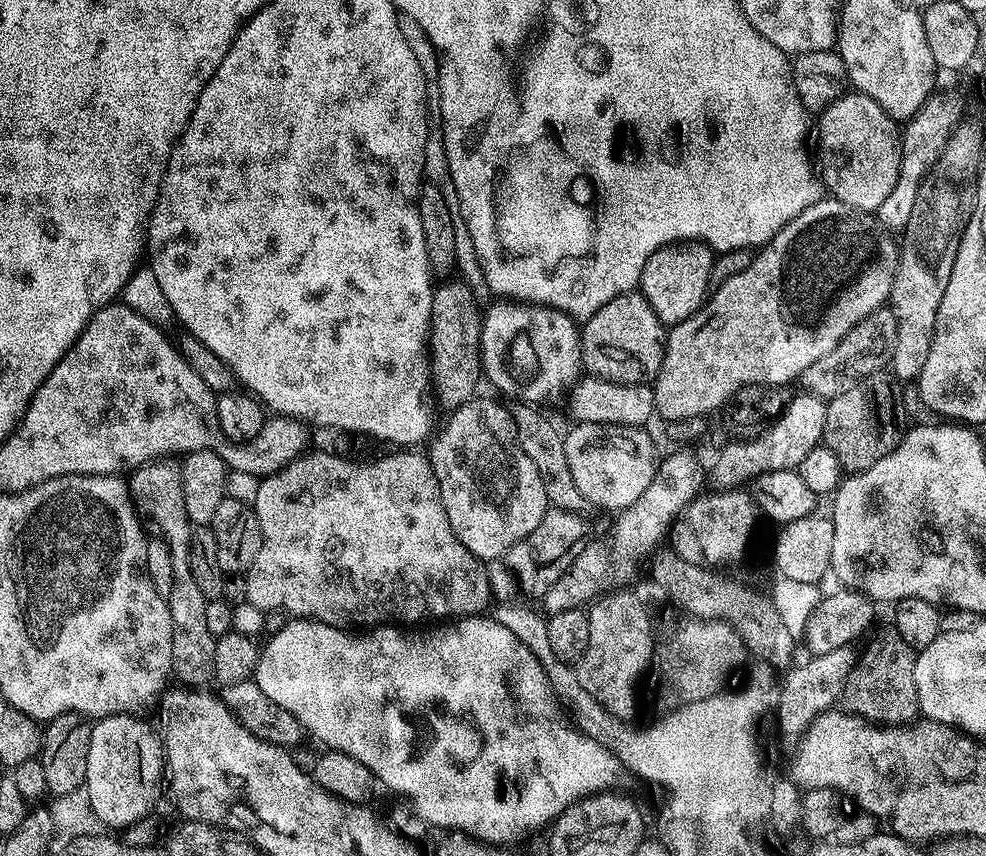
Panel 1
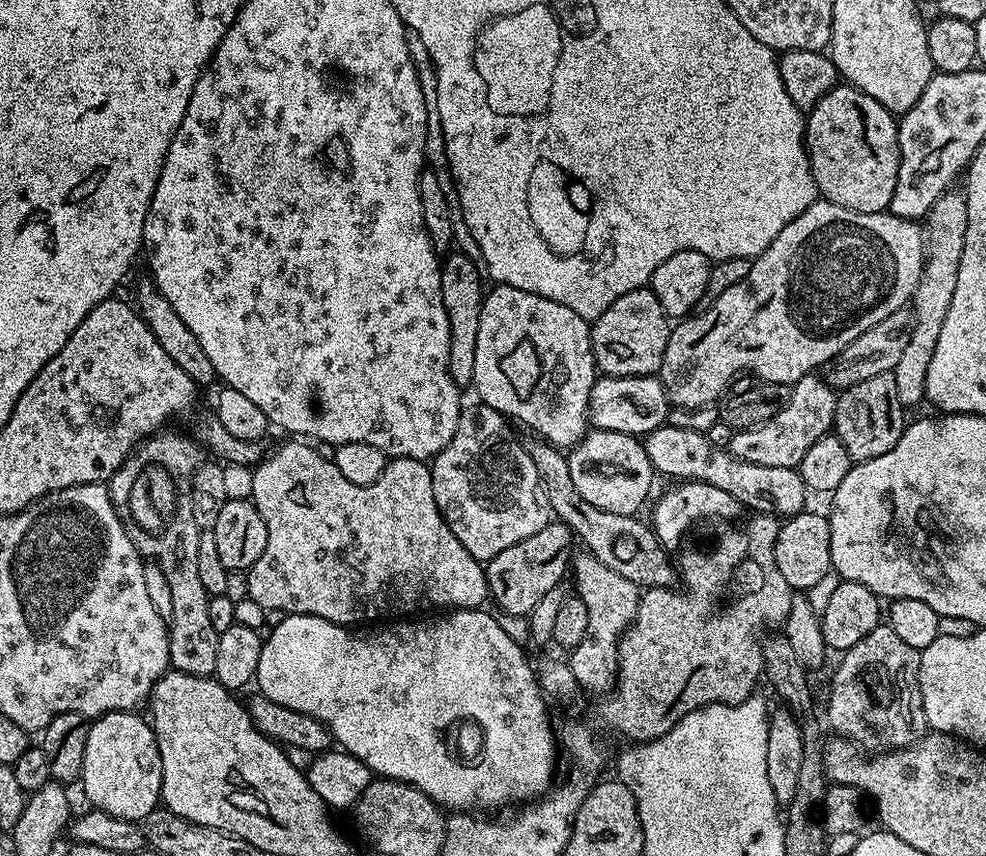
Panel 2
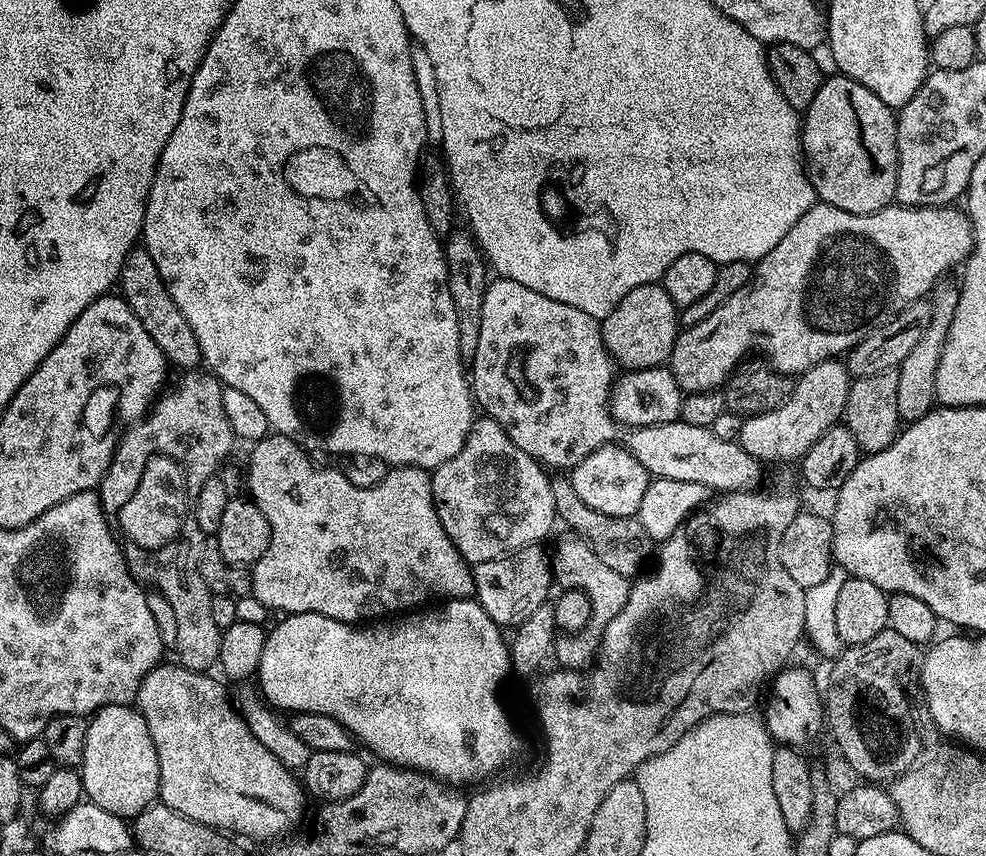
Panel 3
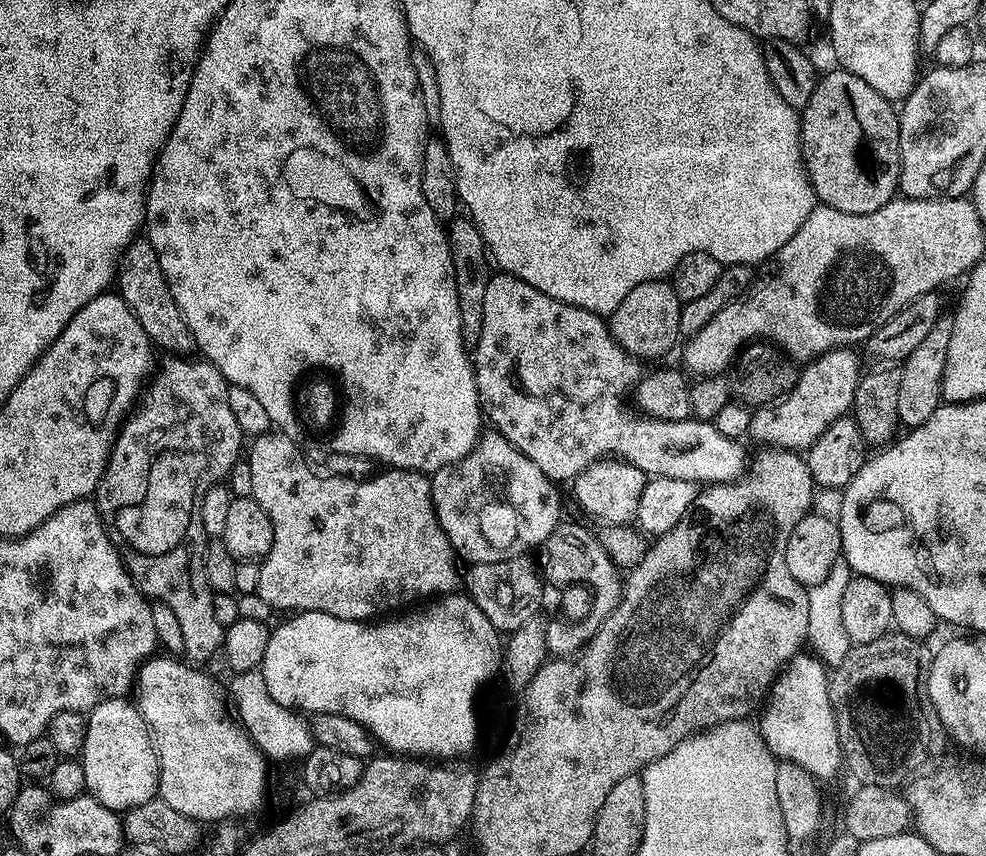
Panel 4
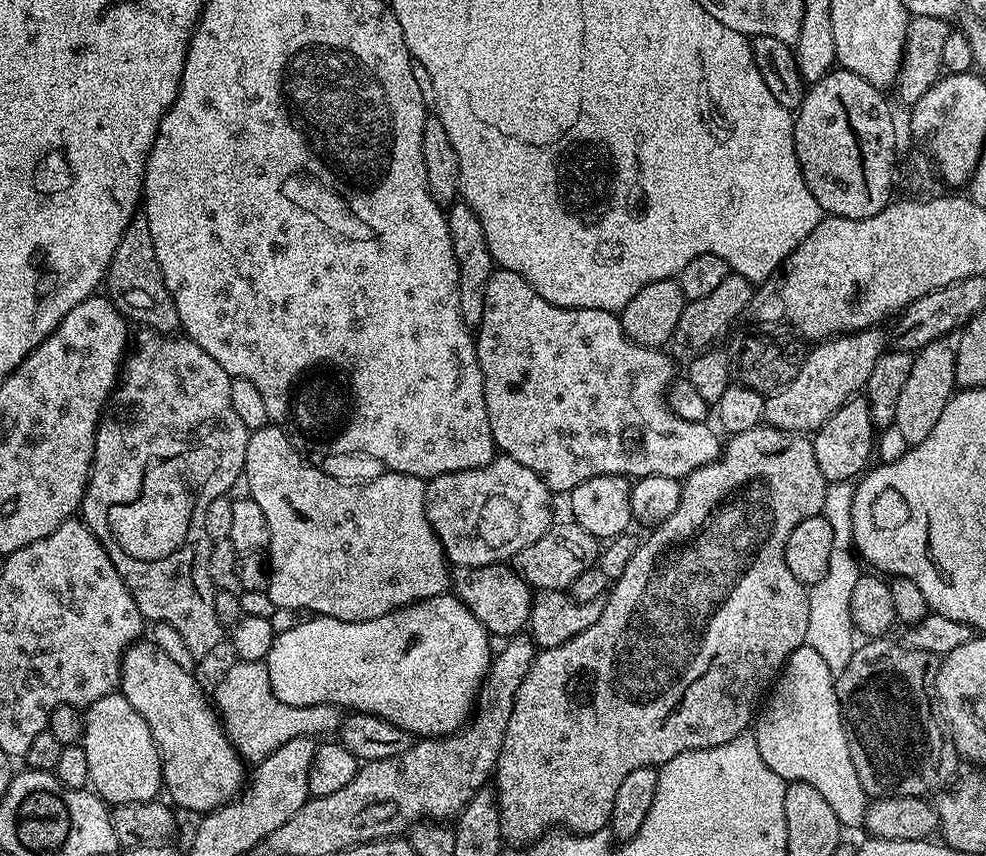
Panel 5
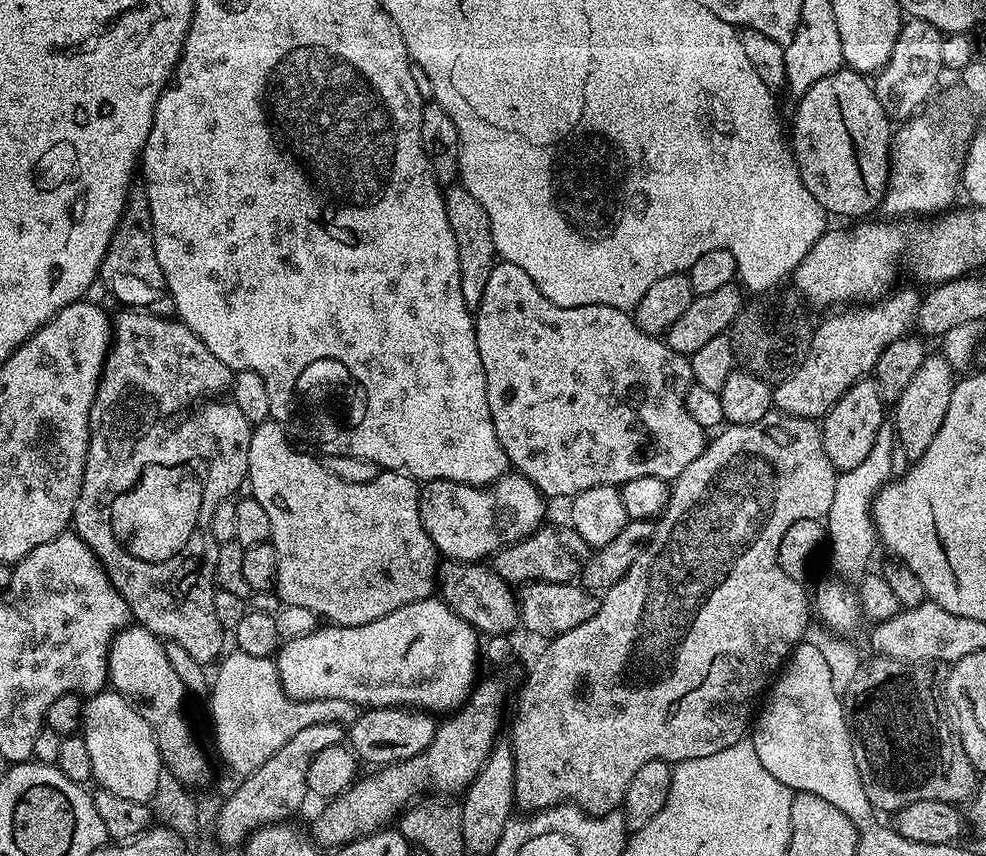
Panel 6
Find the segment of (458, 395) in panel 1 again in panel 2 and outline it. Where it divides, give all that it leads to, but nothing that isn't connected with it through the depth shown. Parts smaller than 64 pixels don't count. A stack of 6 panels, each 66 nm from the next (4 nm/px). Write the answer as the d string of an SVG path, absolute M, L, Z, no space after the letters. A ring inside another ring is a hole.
M452 250L443 257L440 266L440 293L450 318L452 341L450 342L450 374L457 386L471 385L474 378L474 346L478 346L478 326L480 325L480 307L486 295L480 289L482 268L469 258L466 253Z

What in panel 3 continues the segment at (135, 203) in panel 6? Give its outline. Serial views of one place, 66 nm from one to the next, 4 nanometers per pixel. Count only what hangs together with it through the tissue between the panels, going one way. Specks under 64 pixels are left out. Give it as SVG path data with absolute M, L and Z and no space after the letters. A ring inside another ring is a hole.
M137 246L124 259L118 292L130 306L130 310L134 310L146 334L154 338L154 346L162 350L169 365L176 367L177 364L180 370L196 370L201 367L204 355L198 346L198 338L194 338L194 330L190 330L186 318L182 318L178 306L174 306L174 298L170 298L170 290L166 290L162 274L158 274L158 266L154 266L154 258L150 258L147 248Z

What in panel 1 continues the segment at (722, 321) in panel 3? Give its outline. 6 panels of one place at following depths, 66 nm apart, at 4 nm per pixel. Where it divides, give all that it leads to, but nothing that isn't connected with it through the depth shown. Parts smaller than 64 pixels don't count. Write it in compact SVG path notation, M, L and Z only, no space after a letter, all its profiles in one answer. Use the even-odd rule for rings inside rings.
M821 198L818 202L814 202L814 206L806 206L806 210L802 210L802 214L798 214L798 218L794 218L786 226L782 226L782 230L778 230L778 234L774 234L770 243L763 245L753 255L750 266L746 266L746 270L742 270L742 274L734 274L734 278L726 278L726 282L715 285L714 291L697 312L680 324L671 325L664 341L662 366L654 381L656 412L659 415L664 415L665 421L694 418L695 416L707 417L708 412L719 413L728 403L728 399L739 388L747 384L788 386L791 385L791 380L799 381L812 363L818 362L818 358L826 358L826 354L830 354L830 350L834 350L834 346L838 346L842 342L842 338L846 338L846 334L850 334L850 330L857 328L870 314L874 314L891 301L892 287L900 269L902 253L898 247L897 237L895 240L891 234L893 235L885 225L876 219L875 215L856 212L852 208L847 208L842 202L831 198Z

